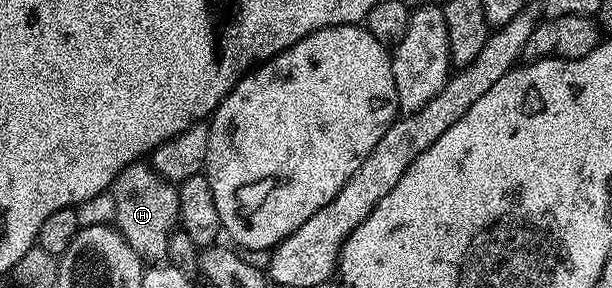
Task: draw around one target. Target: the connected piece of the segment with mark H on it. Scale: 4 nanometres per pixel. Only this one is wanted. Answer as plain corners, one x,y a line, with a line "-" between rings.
147,162
131,163
118,173
112,182
110,196
116,210
114,226
120,236
144,261
164,261
173,231
177,230
180,217
180,192
177,184
170,183

